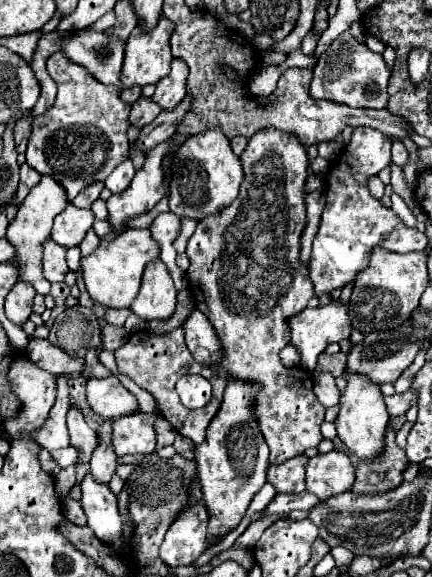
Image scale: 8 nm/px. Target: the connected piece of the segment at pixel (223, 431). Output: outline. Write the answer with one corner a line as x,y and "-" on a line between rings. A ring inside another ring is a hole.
228,378
222,406
208,424
204,442
196,446
198,480
204,492
204,504
210,512
210,538
218,538
234,530
248,510
254,494
266,482
266,468
270,464
268,444
260,432
260,424
254,414
254,398
258,390
260,382

